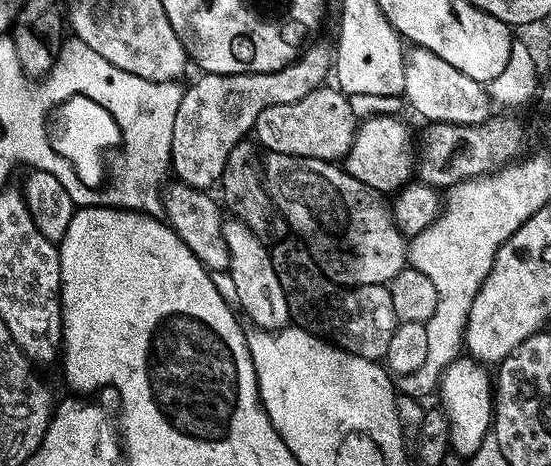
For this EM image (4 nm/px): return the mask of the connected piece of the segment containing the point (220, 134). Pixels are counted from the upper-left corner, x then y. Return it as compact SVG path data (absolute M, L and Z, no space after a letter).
M311 41L298 55L296 61L288 68L272 74L207 74L186 90L184 100L180 104L180 112L176 112L176 128L170 149L172 174L181 185L190 186L194 190L213 191L221 183L224 168L228 164L228 156L242 142L254 134L254 126L260 120L260 112L268 108L280 108L280 104L300 104L312 92L323 89L326 82L331 81L332 71L336 66L335 49L326 42Z

